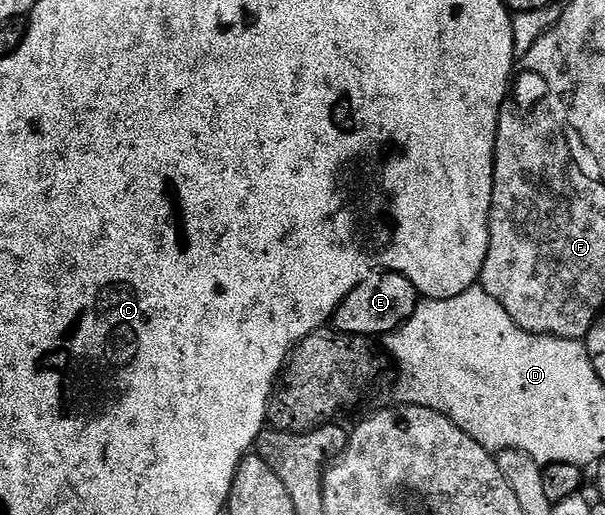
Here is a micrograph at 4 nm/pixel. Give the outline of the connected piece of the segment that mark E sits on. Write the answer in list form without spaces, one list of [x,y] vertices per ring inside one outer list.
[[[392,270],[371,274],[342,304],[332,315],[331,325],[338,332],[343,334],[353,334],[373,340],[379,339],[378,336],[393,334],[399,326],[406,324],[410,316],[414,316],[416,305],[422,301],[421,294],[416,291],[414,284],[402,274],[396,274]]]

